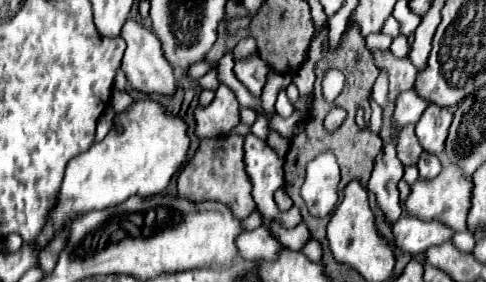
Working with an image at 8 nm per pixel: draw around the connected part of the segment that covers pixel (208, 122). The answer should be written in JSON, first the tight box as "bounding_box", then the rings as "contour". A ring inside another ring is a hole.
{"bounding_box":[194,84,240,138],"contour":[[[220,84],[214,102],[206,108],[196,108],[194,116],[196,116],[196,134],[200,138],[224,136],[234,126],[240,124],[240,104],[236,100],[236,94],[228,86]]]}

